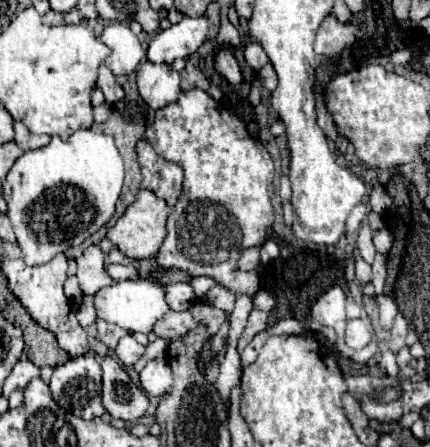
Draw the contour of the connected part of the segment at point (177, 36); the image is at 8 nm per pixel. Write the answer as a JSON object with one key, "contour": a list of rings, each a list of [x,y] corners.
{"contour":[[[184,17],[180,23],[168,27],[168,29],[160,29],[154,39],[148,45],[148,59],[152,63],[172,63],[174,59],[186,59],[188,55],[192,55],[204,41],[208,35],[208,21],[206,17]]]}

